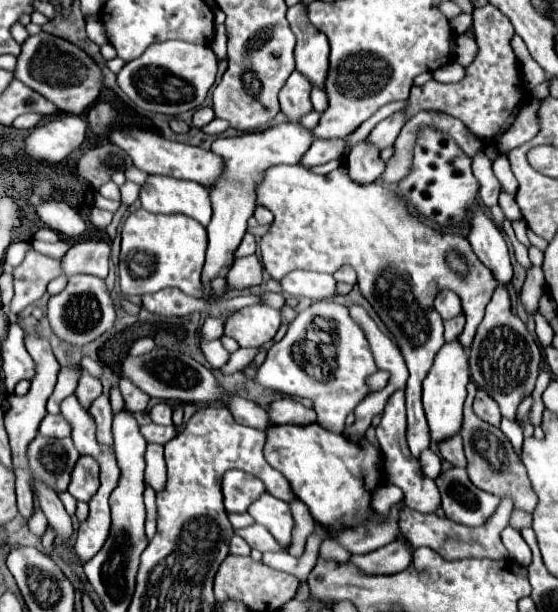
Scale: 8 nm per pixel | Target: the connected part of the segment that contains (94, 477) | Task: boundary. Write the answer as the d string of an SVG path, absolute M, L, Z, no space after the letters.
M80 456L80 460L76 462L74 470L72 470L72 480L68 484L68 492L80 500L80 502L88 502L98 486L100 486L100 466L92 456Z

